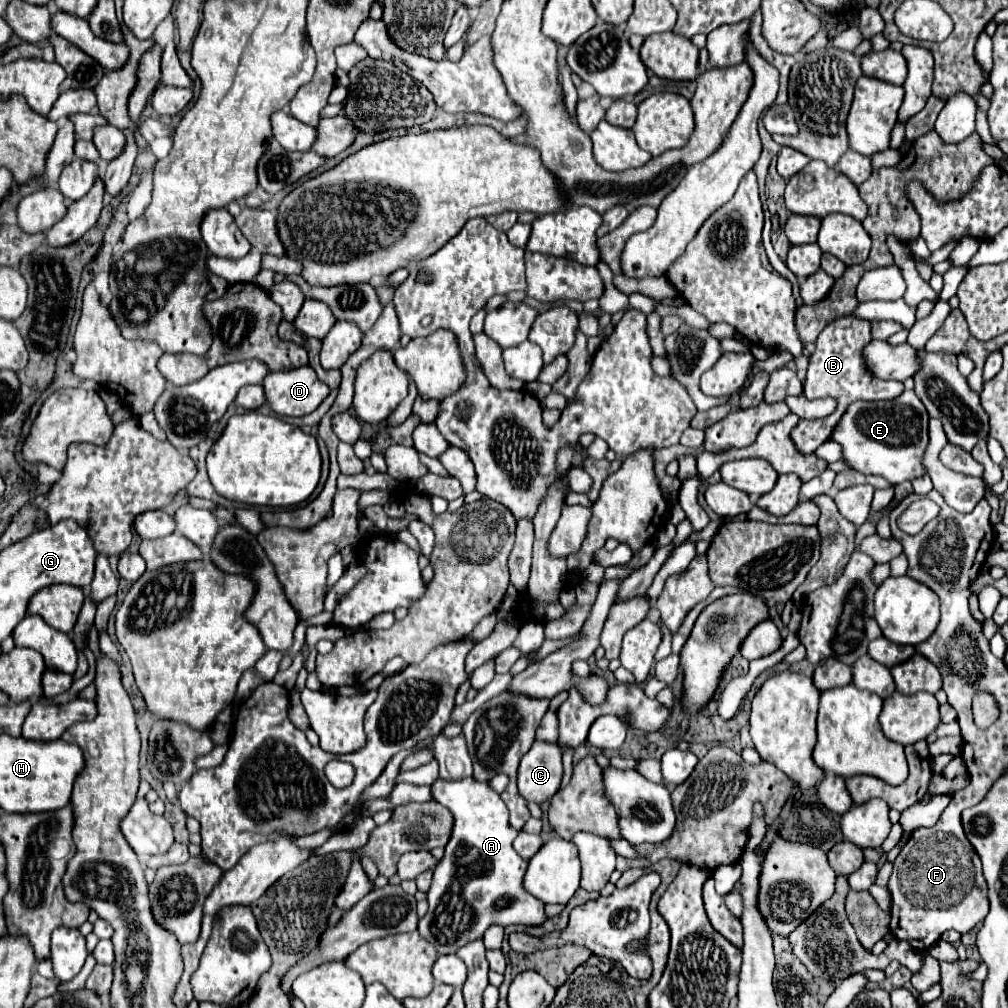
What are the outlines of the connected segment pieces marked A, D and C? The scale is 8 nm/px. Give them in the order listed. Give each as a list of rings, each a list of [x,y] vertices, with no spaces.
[[[437,735],[431,743],[431,751],[439,761],[439,777],[459,781],[437,779],[431,785],[433,799],[453,815],[453,833],[443,859],[439,859],[433,869],[433,883],[427,893],[429,911],[419,919],[421,937],[433,943],[441,955],[447,955],[457,953],[467,941],[483,939],[491,925],[541,925],[547,919],[543,903],[521,885],[527,861],[517,857],[513,849],[513,839],[519,831],[511,829],[509,813],[499,793],[495,793],[487,781],[473,781],[473,777],[469,777],[471,757],[463,735],[453,739]]]
[[[309,365],[269,373],[263,381],[263,389],[269,407],[287,417],[301,417],[315,411],[329,395],[329,387],[315,377]]]
[[[535,741],[519,763],[517,771],[519,793],[525,801],[545,803],[559,791],[561,777],[563,763],[559,745]]]

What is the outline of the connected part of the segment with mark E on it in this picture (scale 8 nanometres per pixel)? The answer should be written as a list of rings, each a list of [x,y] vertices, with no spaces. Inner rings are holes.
[[[905,391],[891,401],[851,403],[829,439],[843,447],[843,461],[851,469],[863,475],[879,475],[889,483],[899,485],[925,473],[921,457],[927,447],[927,421],[929,415],[925,405],[913,391]]]

